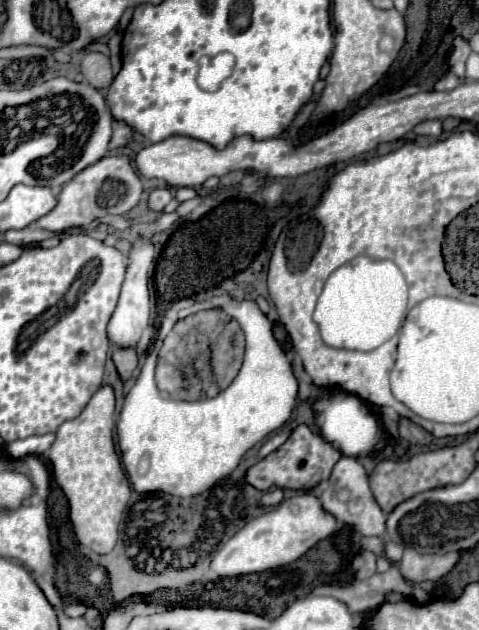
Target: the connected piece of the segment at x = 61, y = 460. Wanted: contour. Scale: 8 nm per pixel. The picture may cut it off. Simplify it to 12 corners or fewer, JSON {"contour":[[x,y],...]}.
{"contour":[[114,388],[62,422],[50,462],[82,546],[116,546],[130,482]]}

